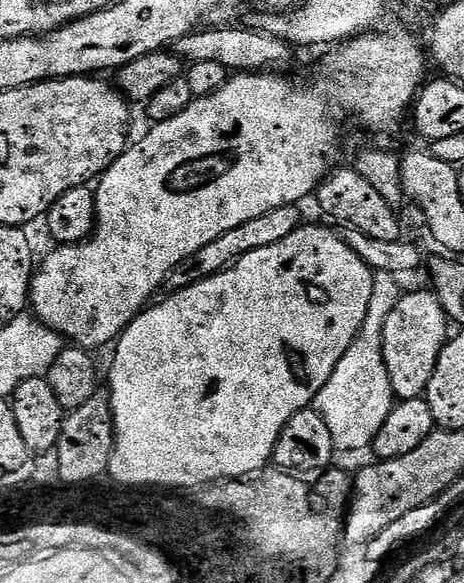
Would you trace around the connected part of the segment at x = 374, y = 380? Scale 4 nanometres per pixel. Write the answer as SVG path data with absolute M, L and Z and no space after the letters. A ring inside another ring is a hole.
M374 271L371 304L359 336L343 352L343 360L335 364L331 380L323 384L315 399L315 408L323 416L331 432L334 451L365 450L376 443L379 430L387 424L387 416L395 405L391 380L387 376L387 364L383 360L383 325L401 298L398 277L389 272Z

